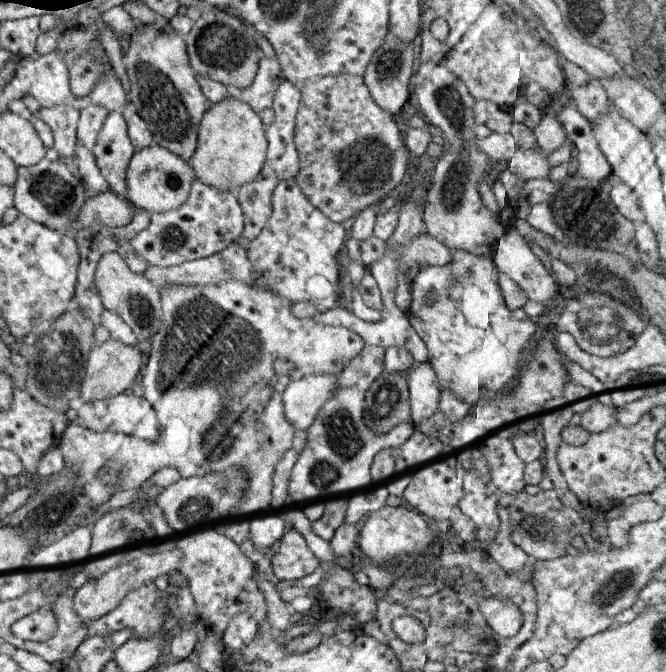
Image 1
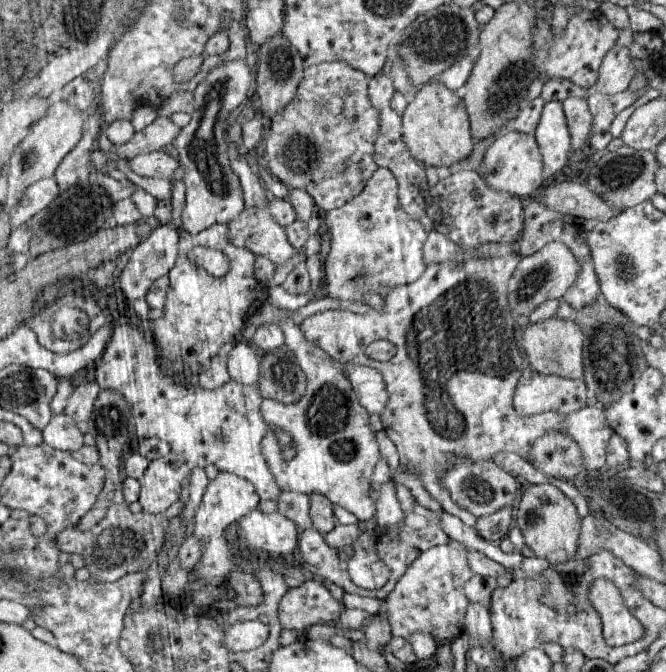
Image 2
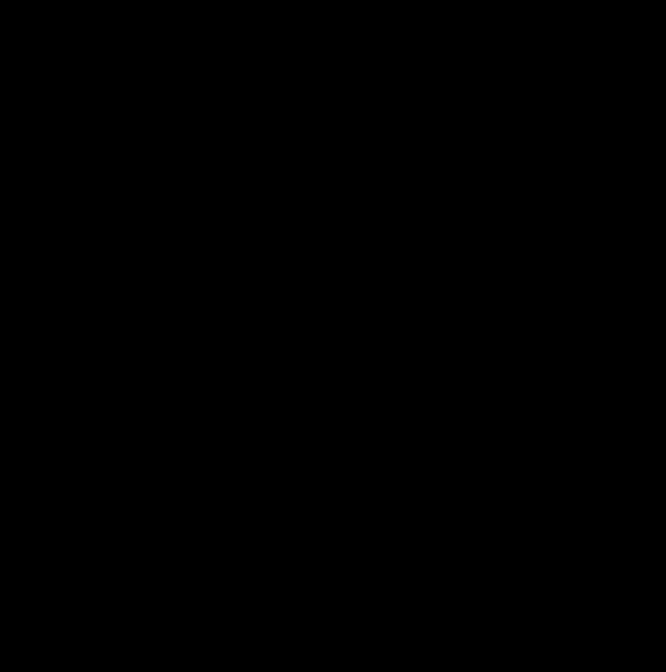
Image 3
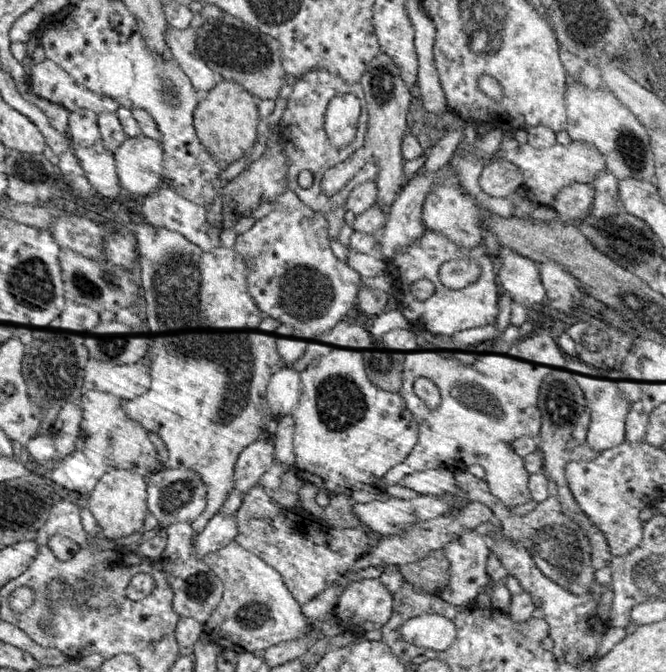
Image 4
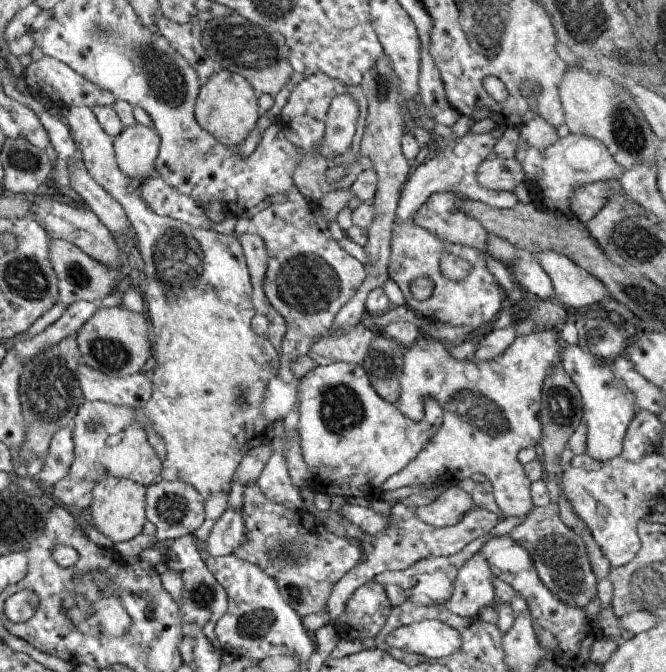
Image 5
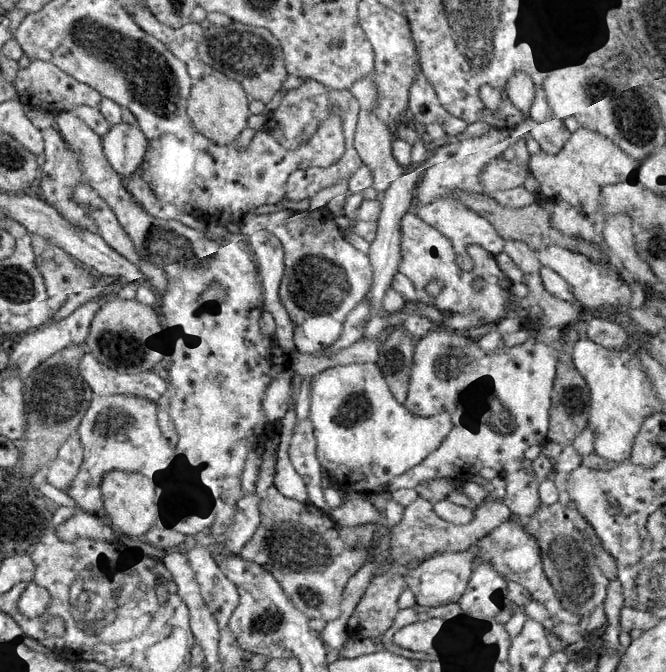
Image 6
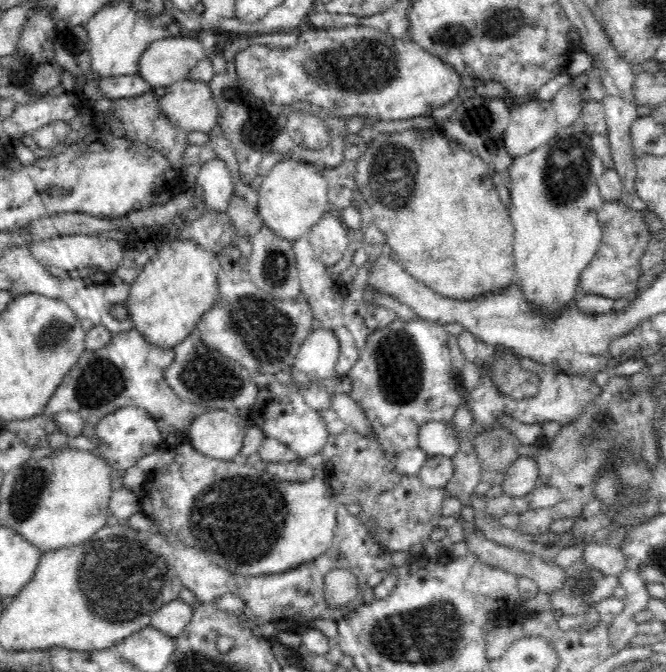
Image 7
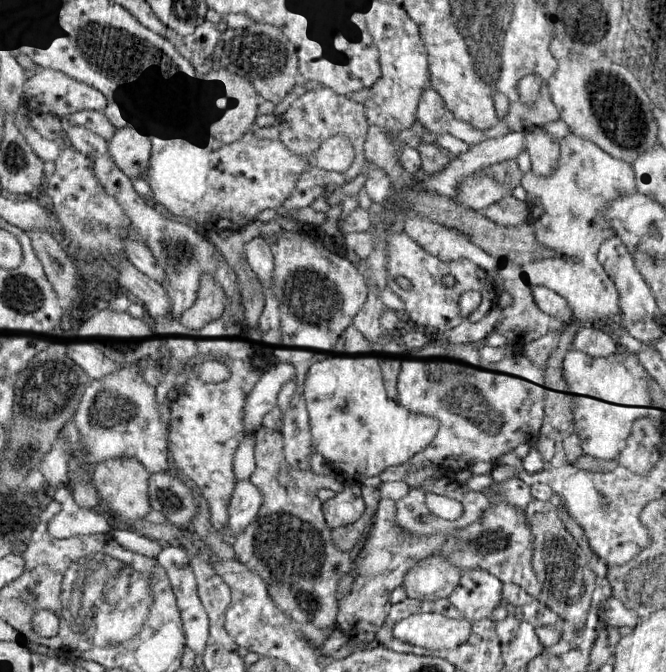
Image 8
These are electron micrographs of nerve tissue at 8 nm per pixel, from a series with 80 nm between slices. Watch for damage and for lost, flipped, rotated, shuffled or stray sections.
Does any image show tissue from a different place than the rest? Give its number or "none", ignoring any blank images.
7

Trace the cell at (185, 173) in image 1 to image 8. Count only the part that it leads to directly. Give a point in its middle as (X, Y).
(131, 150)

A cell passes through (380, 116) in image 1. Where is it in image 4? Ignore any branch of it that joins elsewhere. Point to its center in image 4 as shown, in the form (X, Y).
(302, 131)

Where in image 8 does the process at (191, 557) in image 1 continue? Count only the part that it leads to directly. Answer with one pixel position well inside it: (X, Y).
(252, 619)

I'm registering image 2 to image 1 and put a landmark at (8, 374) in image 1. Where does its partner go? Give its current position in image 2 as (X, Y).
(659, 357)

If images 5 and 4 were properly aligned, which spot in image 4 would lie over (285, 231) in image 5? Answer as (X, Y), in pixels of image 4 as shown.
(284, 243)

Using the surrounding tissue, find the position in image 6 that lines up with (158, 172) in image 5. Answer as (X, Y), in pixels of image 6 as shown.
(148, 175)

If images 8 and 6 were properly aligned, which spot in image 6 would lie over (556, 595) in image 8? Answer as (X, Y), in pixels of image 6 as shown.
(565, 600)

